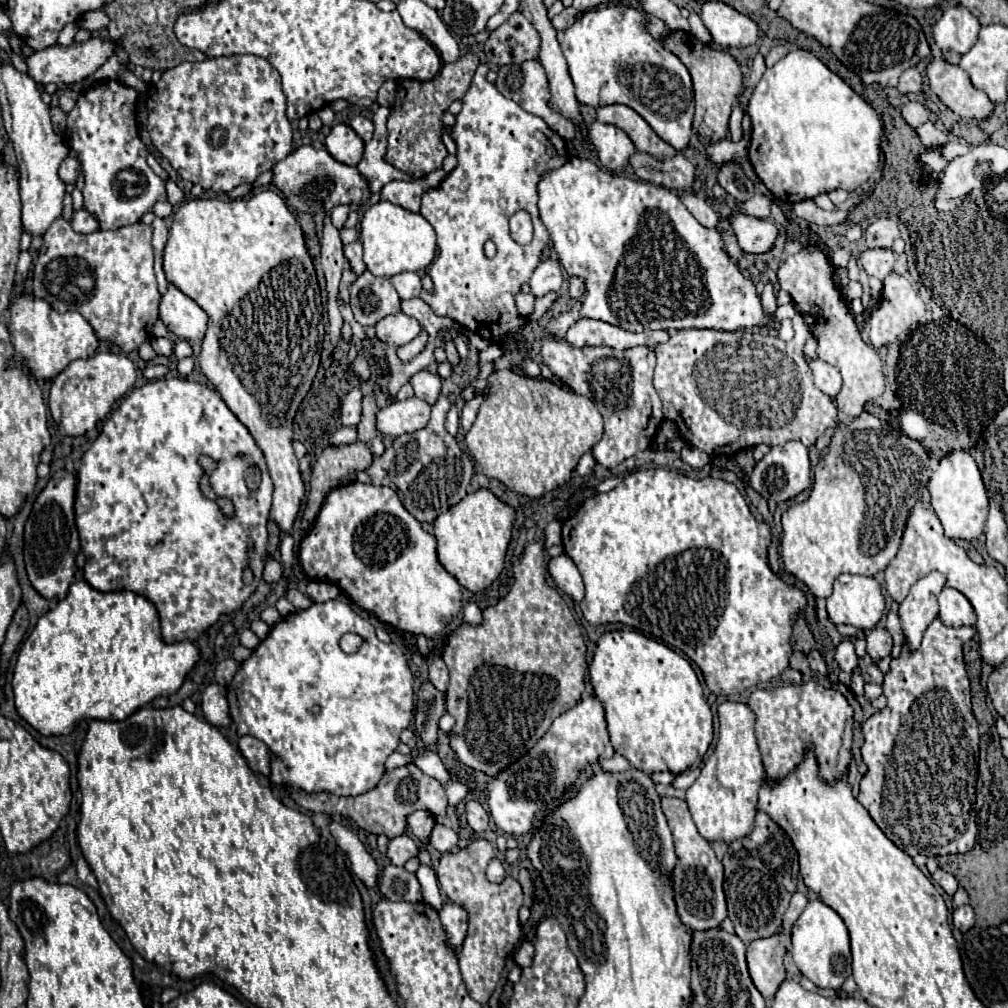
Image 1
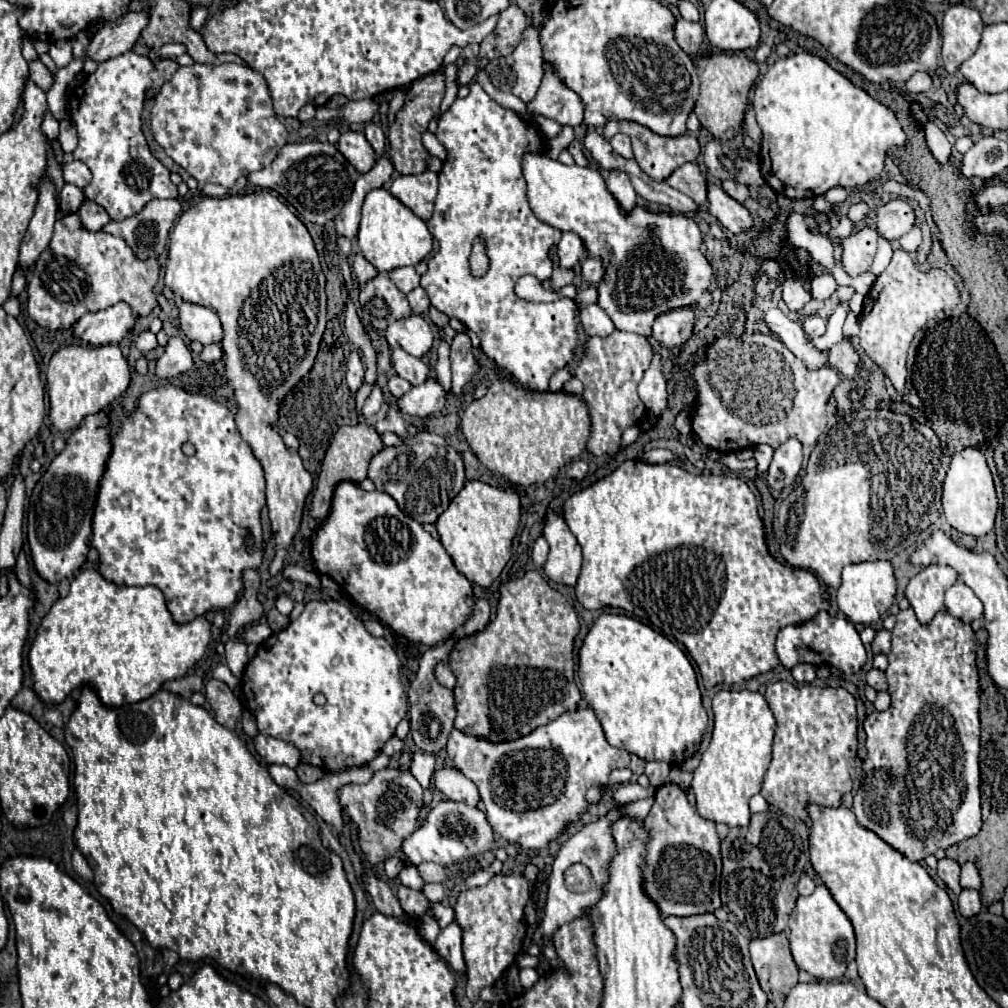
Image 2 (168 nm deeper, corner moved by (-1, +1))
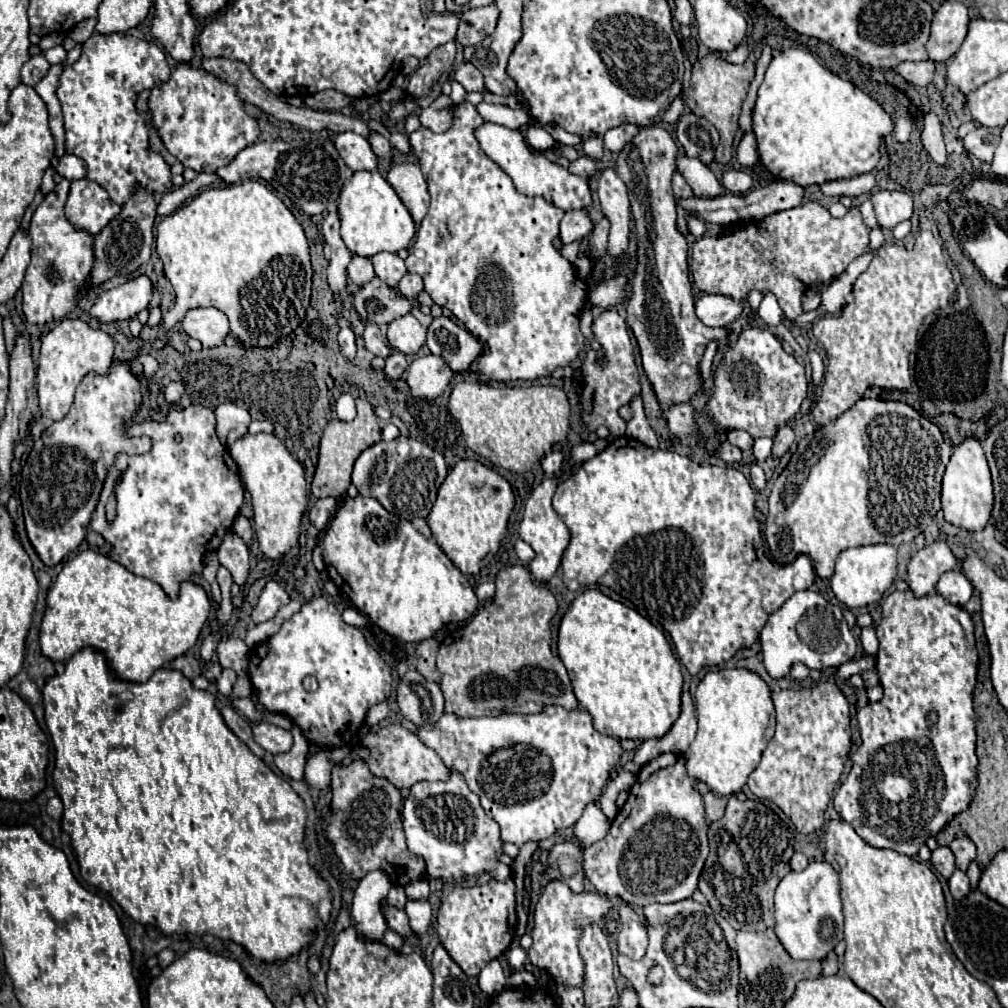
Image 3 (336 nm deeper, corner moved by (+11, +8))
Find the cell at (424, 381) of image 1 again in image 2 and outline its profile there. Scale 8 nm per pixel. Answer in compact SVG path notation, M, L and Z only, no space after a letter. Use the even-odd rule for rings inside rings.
M401 347L391 349L391 365L395 373L411 385L421 385L429 377L429 367L421 359L413 359L407 351L401 351Z

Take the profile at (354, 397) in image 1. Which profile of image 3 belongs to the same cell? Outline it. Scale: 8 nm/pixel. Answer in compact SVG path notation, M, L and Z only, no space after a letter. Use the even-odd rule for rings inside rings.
M341 328L339 334L337 334L337 342L341 346L341 354L347 358L347 360L353 360L355 358L355 334L351 328Z

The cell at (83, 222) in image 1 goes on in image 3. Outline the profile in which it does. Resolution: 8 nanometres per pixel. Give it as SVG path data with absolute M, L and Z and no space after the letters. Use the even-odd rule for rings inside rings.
M87 178L71 182L69 200L65 204L65 216L77 230L97 234L119 212L121 206L113 204L99 184Z

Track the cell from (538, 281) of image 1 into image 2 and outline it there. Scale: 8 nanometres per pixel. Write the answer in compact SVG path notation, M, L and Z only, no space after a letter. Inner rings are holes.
M567 231L563 233L559 245L557 245L557 255L559 255L559 265L561 267L575 267L575 263L581 259L581 255L585 255L585 245L581 241L579 235Z

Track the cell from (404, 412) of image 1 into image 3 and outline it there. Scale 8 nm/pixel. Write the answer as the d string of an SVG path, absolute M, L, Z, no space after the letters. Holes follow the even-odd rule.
M433 354L421 356L413 360L413 364L409 366L409 376L407 376L409 396L433 400L443 394L451 378L453 378L453 372L447 368L441 356L433 356Z

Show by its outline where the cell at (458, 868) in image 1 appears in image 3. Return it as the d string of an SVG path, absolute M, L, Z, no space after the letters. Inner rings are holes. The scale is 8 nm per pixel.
M491 880L481 886L457 886L437 912L437 934L449 956L467 976L477 976L489 960L499 958L513 938L515 928L515 884L513 880Z

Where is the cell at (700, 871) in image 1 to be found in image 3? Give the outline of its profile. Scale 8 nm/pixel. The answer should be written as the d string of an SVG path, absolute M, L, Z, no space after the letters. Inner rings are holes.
M661 754L639 770L637 782L629 790L625 806L611 822L609 834L585 850L585 876L599 894L619 896L621 900L637 908L645 908L645 904L653 902L679 902L693 896L701 868L709 854L703 798L699 792L695 792L695 784L697 782L685 772L685 758L681 754ZM663 828L671 828L673 832L663 834Z

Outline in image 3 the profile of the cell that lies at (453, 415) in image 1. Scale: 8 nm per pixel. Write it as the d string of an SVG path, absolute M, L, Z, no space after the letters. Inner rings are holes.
M445 316L433 318L431 326L427 328L427 346L431 354L441 356L453 372L469 370L471 362L483 350L475 336Z

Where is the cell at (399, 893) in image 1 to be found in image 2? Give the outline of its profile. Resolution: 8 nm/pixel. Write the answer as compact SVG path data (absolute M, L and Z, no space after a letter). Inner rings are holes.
M399 885L397 899L399 899L399 903L401 903L403 911L405 911L405 913L409 913L413 919L421 917L421 915L425 913L427 905L429 905L427 897L425 897L421 891L413 891L413 889L403 887L403 885Z

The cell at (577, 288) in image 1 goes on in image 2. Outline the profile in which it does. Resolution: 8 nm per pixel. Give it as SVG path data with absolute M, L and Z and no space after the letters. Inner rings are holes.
M587 257L581 263L581 273L587 285L599 285L599 281L603 279L603 263L597 257Z

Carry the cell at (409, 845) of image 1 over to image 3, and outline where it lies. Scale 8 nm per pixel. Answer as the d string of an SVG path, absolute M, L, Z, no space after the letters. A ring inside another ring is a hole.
M451 772L447 782L419 782L411 788L411 794L403 802L401 812L407 848L421 856L427 864L427 874L431 878L453 878L473 876L481 872L491 872L493 878L509 878L509 866L495 860L501 854L503 840L499 836L499 826L491 820L479 804L479 798L467 788L465 780Z

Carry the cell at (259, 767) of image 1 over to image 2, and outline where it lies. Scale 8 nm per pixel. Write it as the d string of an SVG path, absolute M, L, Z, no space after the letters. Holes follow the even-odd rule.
M257 735L253 739L255 751L261 757L263 763L279 763L295 769L299 765L299 749L283 739L269 737L269 735Z

